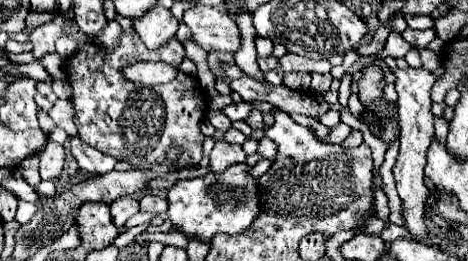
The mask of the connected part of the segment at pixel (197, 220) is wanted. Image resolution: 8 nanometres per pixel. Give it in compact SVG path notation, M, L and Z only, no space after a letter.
M237 163L219 175L209 173L203 177L173 183L173 187L167 191L167 215L171 223L185 235L199 235L207 243L211 243L215 233L241 233L251 227L253 219L259 215L259 197L257 181L249 177L247 171L247 165Z

